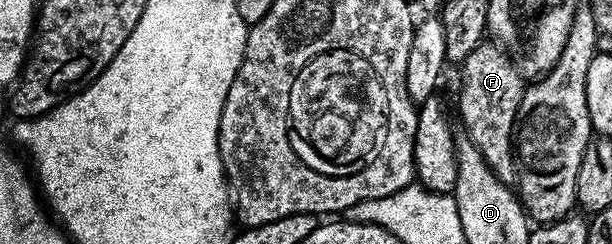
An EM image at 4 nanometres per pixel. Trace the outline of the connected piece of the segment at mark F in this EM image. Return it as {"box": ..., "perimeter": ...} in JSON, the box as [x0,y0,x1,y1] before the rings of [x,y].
{"box":[459,41,525,184],"perimeter":[[[484,41],[477,49],[473,49],[473,53],[469,53],[469,57],[461,65],[461,71],[463,71],[463,88],[459,91],[459,111],[463,114],[463,121],[467,125],[466,134],[471,143],[477,145],[481,157],[485,157],[495,176],[505,184],[514,184],[517,179],[517,120],[525,80],[512,63],[511,56],[491,41]]]}

